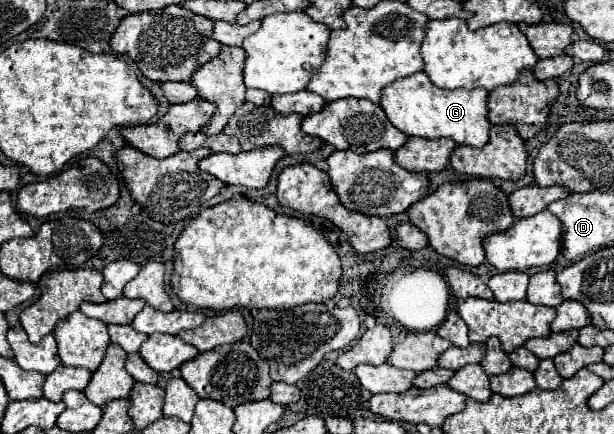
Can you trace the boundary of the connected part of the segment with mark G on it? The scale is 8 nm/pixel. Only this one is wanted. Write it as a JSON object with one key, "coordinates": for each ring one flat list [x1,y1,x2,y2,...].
{"coordinates":[[425,71,413,73,405,79,399,79,387,85,381,93,381,107,401,133,409,137,425,137,439,139,449,137,459,145,483,147,489,139,491,123,487,121,487,91,483,89,441,89,429,83]]}

